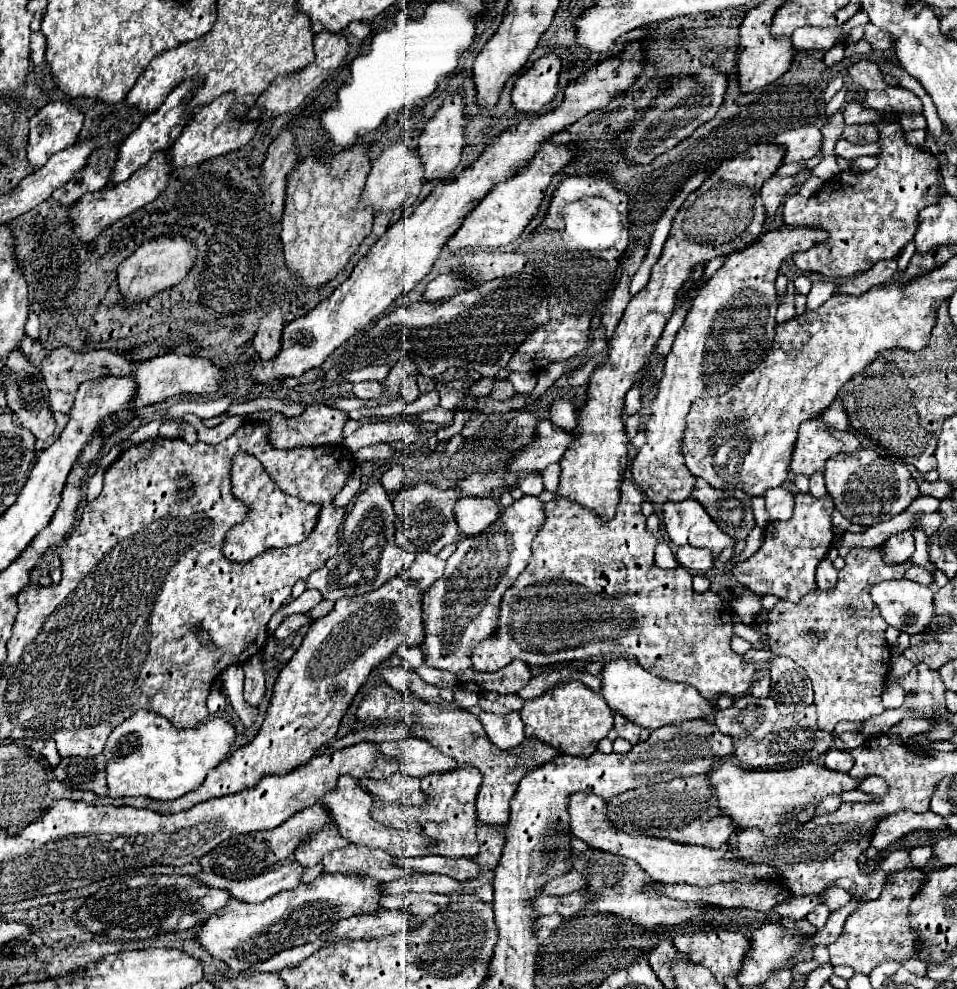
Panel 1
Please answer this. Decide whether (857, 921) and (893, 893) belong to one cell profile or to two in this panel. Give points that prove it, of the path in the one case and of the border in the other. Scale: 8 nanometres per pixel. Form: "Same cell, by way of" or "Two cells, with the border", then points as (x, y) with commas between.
Same cell, by way of (876, 906)

